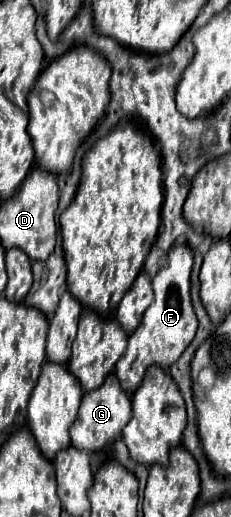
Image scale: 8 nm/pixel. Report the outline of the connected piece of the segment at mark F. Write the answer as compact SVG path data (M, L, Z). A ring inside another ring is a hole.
M177 242L167 254L167 266L161 268L161 272L157 272L157 276L153 278L155 300L145 312L141 326L129 336L127 352L115 366L115 376L121 380L121 384L125 384L125 388L129 388L129 394L133 394L133 390L141 386L151 366L159 368L171 366L173 362L179 360L179 356L195 338L197 316L193 312L191 292L189 292L191 266L193 266L193 256L189 252L189 246L185 242Z

